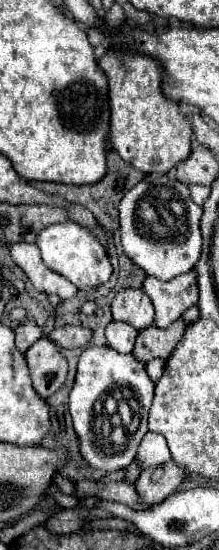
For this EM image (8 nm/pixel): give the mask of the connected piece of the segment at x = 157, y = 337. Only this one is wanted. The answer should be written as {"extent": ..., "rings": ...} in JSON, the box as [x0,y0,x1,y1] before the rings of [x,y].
{"extent":[134,320,184,362],"rings":[[[176,320],[170,328],[158,328],[158,326],[150,326],[144,328],[138,334],[136,346],[134,346],[134,358],[140,362],[150,362],[154,358],[162,358],[168,360],[170,354],[174,352],[176,344],[182,340],[184,336],[184,320]]]}

